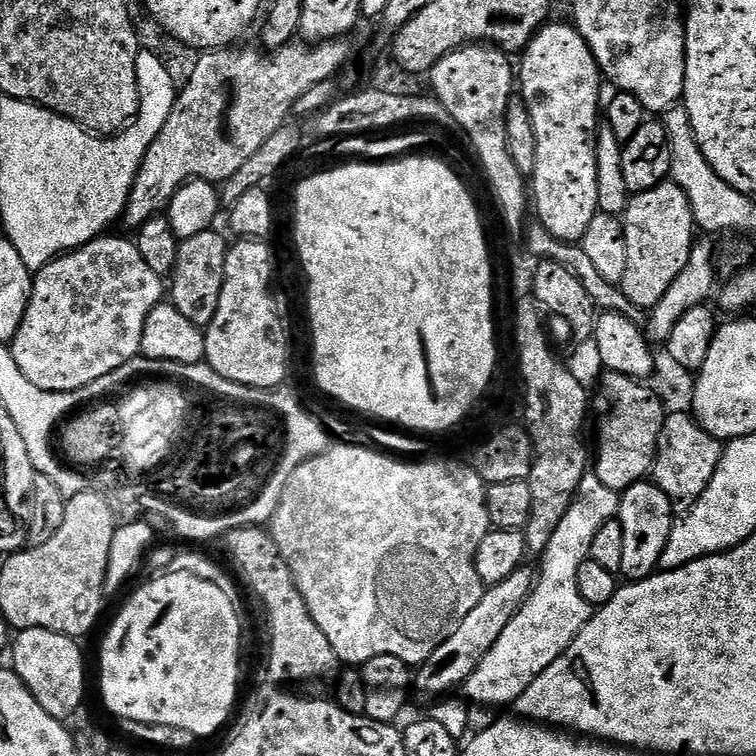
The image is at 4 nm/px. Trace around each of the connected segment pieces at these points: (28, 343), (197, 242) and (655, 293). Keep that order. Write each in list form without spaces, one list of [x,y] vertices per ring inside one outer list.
[[[112,235],[98,236],[74,252],[57,256],[35,273],[28,310],[10,347],[14,362],[18,362],[18,370],[22,370],[22,374],[26,374],[26,378],[30,378],[30,382],[34,382],[38,390],[82,390],[82,386],[90,386],[98,382],[98,378],[106,378],[106,374],[118,370],[118,366],[141,355],[146,320],[165,299],[166,280],[165,277],[154,274],[150,266],[146,266],[142,254],[138,254],[135,242]]]
[[[216,230],[194,234],[194,238],[180,241],[178,262],[170,277],[170,302],[201,330],[207,329],[208,324],[214,322],[214,314],[218,314],[218,298],[222,298],[229,247],[229,241],[224,241]]]
[[[665,182],[645,192],[635,193],[629,199],[622,219],[628,251],[626,278],[622,287],[626,298],[630,298],[634,306],[651,310],[655,304],[662,302],[666,290],[670,290],[678,274],[682,274],[686,262],[690,262],[690,254],[697,239],[695,236],[698,236],[690,198],[682,186]]]

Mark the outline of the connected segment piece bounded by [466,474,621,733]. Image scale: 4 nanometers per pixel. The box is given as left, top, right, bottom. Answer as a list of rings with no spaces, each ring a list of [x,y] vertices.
[[[595,474],[582,478],[566,518],[558,524],[554,538],[548,543],[548,549],[542,553],[544,569],[538,572],[536,587],[526,598],[526,602],[510,618],[510,626],[502,630],[498,642],[490,646],[490,654],[478,662],[478,670],[470,674],[466,685],[467,699],[473,705],[468,714],[468,726],[473,733],[485,732],[495,724],[498,712],[492,708],[507,709],[520,697],[558,658],[564,656],[565,650],[578,638],[580,631],[588,625],[594,609],[588,605],[586,598],[578,594],[578,566],[592,555],[594,538],[606,522],[617,519],[620,510],[621,493],[610,490],[603,482],[598,482]]]

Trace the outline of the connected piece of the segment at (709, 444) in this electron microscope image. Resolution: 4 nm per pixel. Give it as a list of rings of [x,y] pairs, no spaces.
[[[687,411],[676,412],[664,421],[664,434],[660,438],[660,451],[650,476],[655,484],[677,505],[691,506],[710,486],[710,478],[718,470],[724,456],[725,445],[709,434]]]

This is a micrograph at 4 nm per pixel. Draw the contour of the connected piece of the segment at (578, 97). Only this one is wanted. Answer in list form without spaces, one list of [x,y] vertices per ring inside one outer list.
[[[549,22],[532,37],[532,41],[528,43],[528,47],[523,49],[522,57],[524,61],[518,64],[518,80],[524,84],[524,93],[522,99],[524,105],[530,110],[530,122],[534,126],[534,138],[538,142],[538,158],[536,166],[530,177],[530,196],[534,201],[534,212],[538,215],[539,223],[550,230],[550,234],[554,234],[554,238],[565,240],[568,244],[575,244],[586,234],[586,230],[590,226],[590,222],[594,222],[596,213],[600,211],[600,203],[598,202],[598,162],[596,161],[596,137],[598,135],[598,125],[602,120],[602,100],[600,104],[600,80],[602,81],[602,73],[600,71],[600,63],[596,61],[594,54],[580,31],[571,23],[555,24]]]

